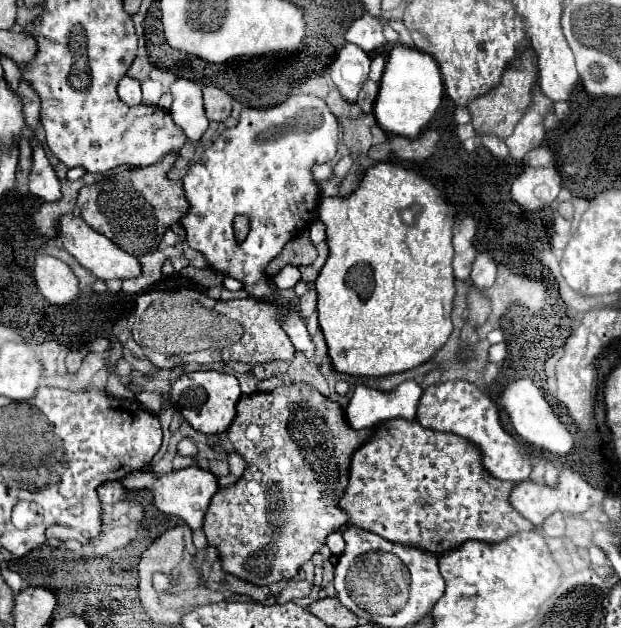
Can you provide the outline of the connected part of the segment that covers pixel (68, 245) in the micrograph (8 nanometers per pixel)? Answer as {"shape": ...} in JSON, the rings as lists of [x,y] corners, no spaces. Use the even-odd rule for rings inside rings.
{"shape":[[[65,214],[59,222],[59,236],[63,242],[63,248],[83,266],[87,268],[95,278],[99,280],[111,280],[111,278],[135,278],[141,272],[139,260],[119,246],[115,246],[107,236],[95,232],[91,226],[85,224],[83,218],[77,218],[73,214]]]}

